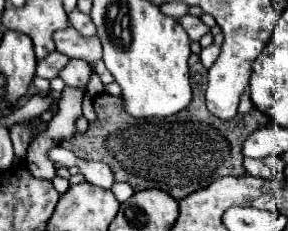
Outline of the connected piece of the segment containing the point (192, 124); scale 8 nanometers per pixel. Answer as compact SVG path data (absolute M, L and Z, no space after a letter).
M197 55L189 58L189 72L193 96L185 111L165 119L137 121L125 115L121 97L103 93L95 97L97 119L89 123L85 133L75 133L73 137L65 139L63 147L71 149L81 159L111 165L115 181L125 181L135 191L157 187L177 201L201 187L207 187L217 177L243 175L241 143L247 139L247 135L267 125L271 119L255 107L247 115L237 115L235 121L221 121L213 117L203 99L207 87L207 69Z

